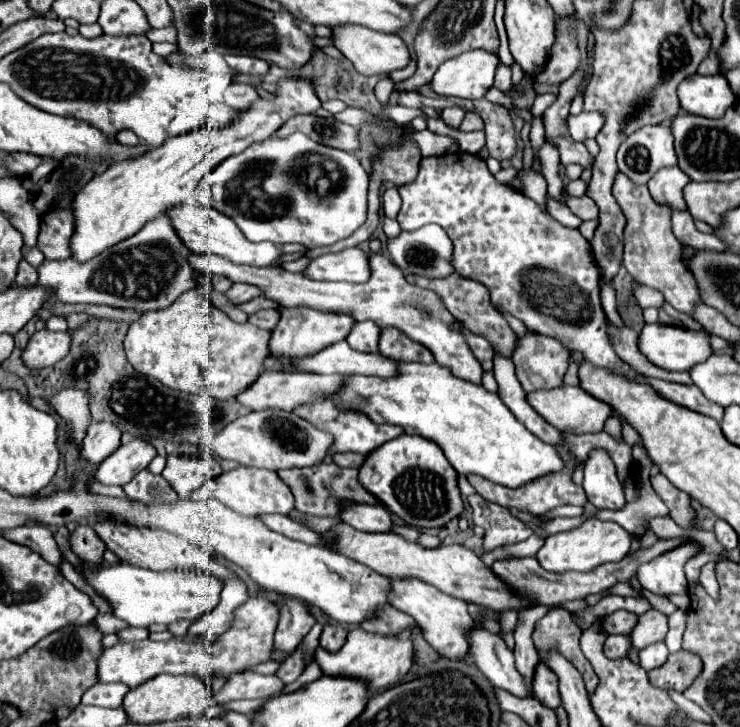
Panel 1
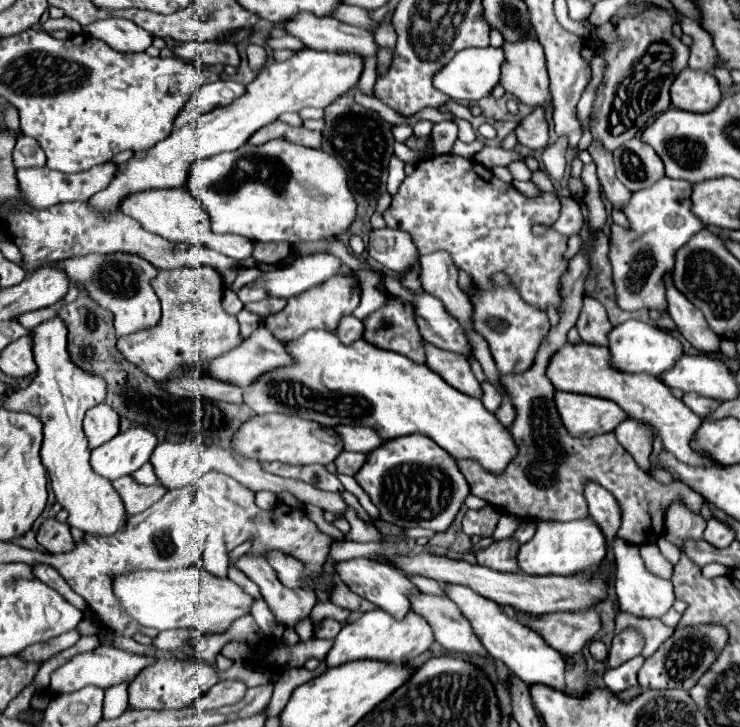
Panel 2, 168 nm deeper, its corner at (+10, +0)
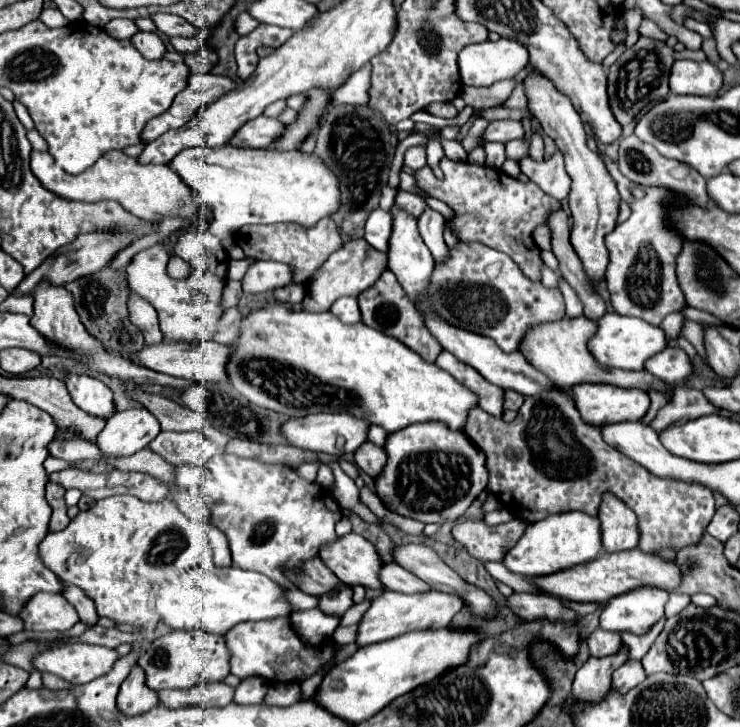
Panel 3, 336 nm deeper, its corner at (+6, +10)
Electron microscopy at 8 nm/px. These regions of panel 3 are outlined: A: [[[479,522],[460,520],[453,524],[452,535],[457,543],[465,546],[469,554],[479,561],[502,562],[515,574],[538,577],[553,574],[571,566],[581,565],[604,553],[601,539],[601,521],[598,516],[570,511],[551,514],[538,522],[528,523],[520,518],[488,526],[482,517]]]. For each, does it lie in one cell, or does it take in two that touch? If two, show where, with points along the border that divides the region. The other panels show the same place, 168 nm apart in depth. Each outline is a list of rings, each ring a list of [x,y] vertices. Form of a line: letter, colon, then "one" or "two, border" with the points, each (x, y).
A: two, border (528, 523), (518, 540), (505, 554), (502, 562)

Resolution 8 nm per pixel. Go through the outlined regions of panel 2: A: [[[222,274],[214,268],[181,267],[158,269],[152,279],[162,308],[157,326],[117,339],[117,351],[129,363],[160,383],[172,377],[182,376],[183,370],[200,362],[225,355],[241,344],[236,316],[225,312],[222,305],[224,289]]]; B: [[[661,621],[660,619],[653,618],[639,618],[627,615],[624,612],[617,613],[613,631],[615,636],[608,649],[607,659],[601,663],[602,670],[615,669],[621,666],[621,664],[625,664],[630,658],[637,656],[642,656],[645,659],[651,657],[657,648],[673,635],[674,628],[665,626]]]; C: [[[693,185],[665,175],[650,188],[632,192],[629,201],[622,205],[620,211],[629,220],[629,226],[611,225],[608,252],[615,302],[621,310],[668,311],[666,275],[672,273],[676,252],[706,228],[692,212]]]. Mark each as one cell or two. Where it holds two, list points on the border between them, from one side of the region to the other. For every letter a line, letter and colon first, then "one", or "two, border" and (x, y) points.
A: one
B: two, border (615, 635), (627, 628), (635, 630), (642, 639), (640, 655)
C: one

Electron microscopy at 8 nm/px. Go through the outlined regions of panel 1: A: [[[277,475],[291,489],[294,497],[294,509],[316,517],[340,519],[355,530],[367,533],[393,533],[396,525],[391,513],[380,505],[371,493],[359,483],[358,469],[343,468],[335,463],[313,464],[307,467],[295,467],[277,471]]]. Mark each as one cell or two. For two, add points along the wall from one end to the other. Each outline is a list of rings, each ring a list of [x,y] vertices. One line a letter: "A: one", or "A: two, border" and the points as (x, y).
A: two, border (378, 504), (348, 503), (339, 513), (340, 518)

